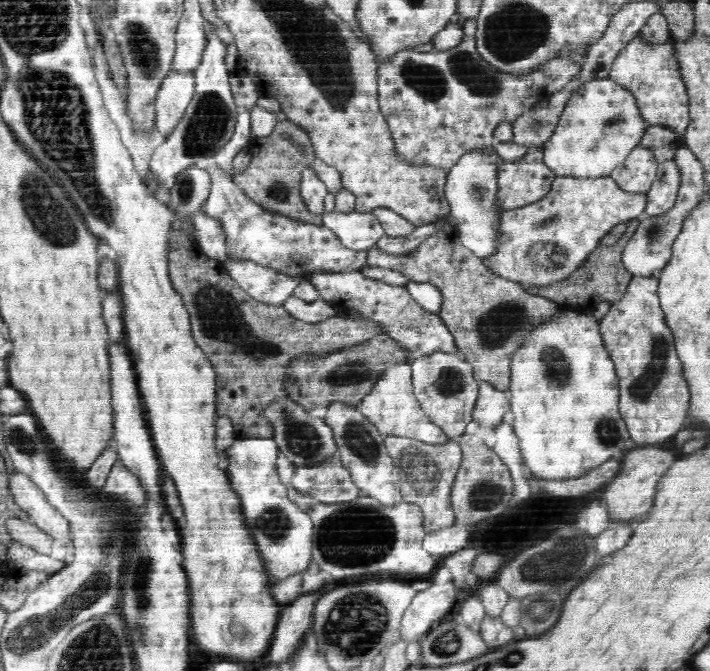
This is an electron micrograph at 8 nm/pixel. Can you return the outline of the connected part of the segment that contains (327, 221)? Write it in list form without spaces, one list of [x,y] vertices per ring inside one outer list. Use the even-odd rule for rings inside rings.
[[[334,211],[323,215],[323,225],[331,228],[352,250],[365,251],[385,235],[385,227],[372,212],[342,214]]]

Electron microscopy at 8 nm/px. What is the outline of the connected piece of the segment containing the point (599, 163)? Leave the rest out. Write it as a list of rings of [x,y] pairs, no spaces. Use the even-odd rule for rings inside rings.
[[[609,76],[588,80],[582,82],[565,103],[554,134],[542,145],[543,159],[557,176],[608,176],[617,164],[626,160],[630,150],[640,144],[646,127],[632,93]]]

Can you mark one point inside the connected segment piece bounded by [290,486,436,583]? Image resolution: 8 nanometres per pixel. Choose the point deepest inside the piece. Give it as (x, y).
(370, 537)

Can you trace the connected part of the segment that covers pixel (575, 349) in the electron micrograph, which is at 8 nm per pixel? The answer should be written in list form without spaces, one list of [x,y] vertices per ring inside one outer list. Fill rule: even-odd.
[[[556,305],[556,312],[542,318],[542,322],[538,322],[538,326],[534,326],[532,330],[528,330],[522,336],[522,342],[516,346],[516,350],[510,354],[510,381],[509,391],[500,391],[490,382],[481,380],[479,382],[479,398],[474,410],[474,421],[483,423],[490,427],[495,427],[498,422],[503,420],[504,414],[511,410],[513,415],[512,426],[514,436],[518,439],[519,451],[523,458],[524,464],[540,478],[570,478],[574,476],[582,476],[586,474],[590,468],[606,462],[608,458],[614,456],[622,456],[624,452],[630,450],[630,446],[634,446],[634,440],[630,436],[627,424],[620,415],[620,382],[616,372],[616,365],[610,356],[609,350],[606,348],[602,333],[600,330],[600,321],[592,313],[592,308],[585,308],[583,305],[578,306],[561,306]]]

